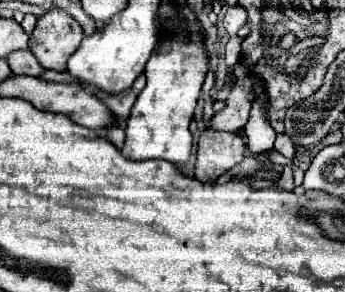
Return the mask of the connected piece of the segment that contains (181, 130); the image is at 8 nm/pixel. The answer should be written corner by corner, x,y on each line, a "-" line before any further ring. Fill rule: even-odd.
187,17
181,23
181,31
185,33
185,43
159,43
145,65
147,85
137,95
131,117
125,125
127,139
121,149
125,159
165,159
173,165
185,165
191,157
193,137
189,131
189,121
207,73
207,59
199,41
199,25
195,17

